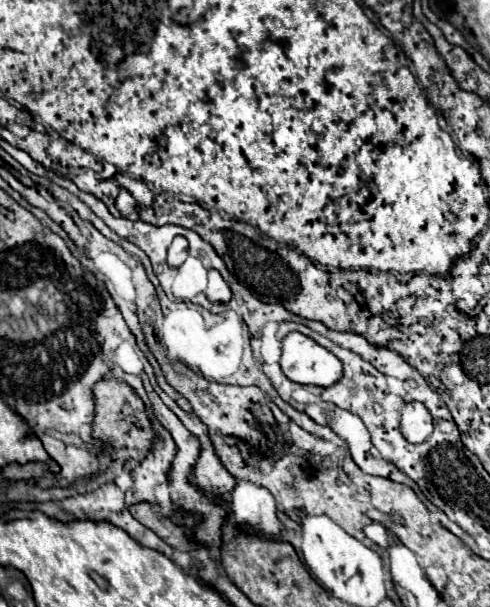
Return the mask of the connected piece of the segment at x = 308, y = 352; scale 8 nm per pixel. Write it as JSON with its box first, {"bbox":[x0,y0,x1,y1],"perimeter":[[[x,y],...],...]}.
{"bbox":[280,331,344,387],"perimeter":[[[298,331],[288,333],[282,339],[280,367],[290,381],[300,385],[332,387],[344,375],[336,355]]]}

